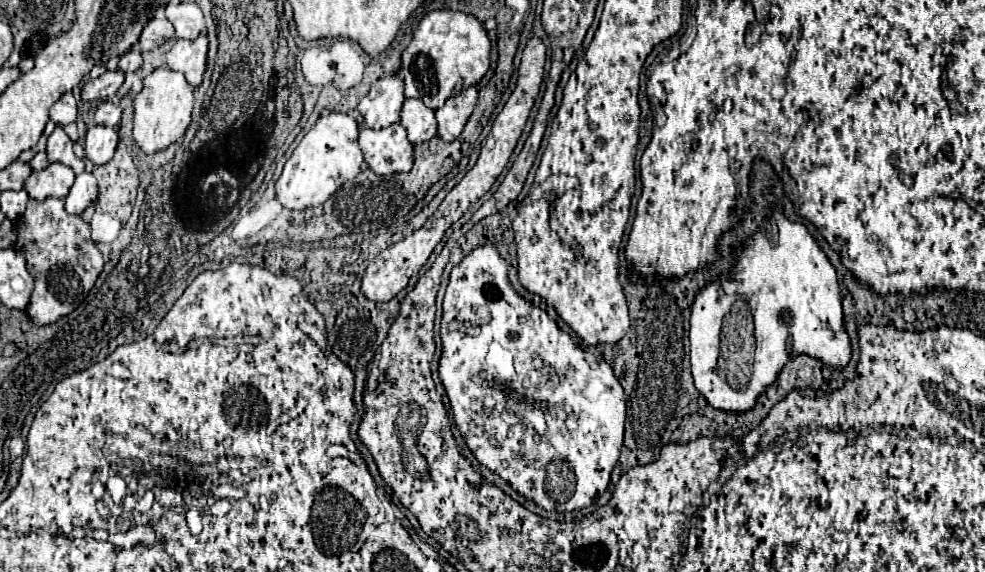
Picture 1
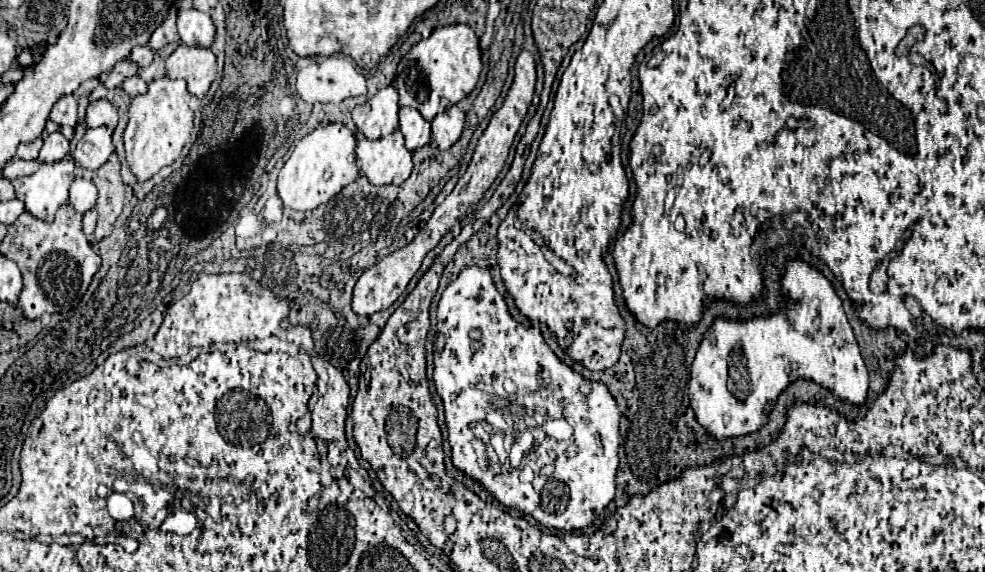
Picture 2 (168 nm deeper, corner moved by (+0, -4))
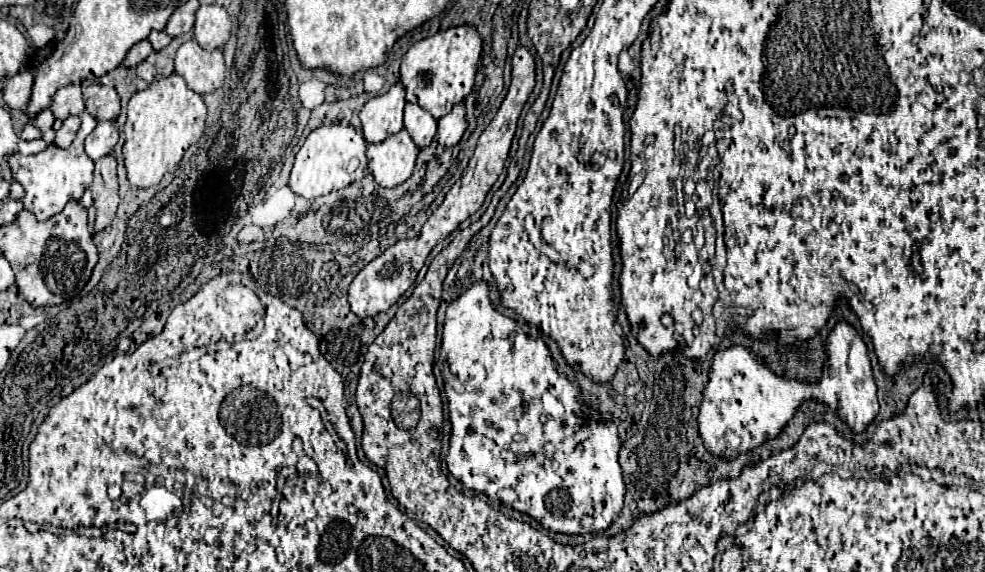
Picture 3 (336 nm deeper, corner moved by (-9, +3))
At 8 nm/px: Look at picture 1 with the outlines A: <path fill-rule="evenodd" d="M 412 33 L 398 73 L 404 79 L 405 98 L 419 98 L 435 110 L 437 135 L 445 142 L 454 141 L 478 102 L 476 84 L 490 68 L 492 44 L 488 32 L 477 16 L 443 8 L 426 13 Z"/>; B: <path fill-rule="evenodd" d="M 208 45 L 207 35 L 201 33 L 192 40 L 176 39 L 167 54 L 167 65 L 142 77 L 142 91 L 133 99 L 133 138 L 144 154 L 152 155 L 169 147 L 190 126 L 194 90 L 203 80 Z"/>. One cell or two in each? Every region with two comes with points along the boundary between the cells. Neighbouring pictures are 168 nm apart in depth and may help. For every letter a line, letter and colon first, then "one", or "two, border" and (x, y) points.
A: two, border (475, 85), (470, 85), (452, 95), (435, 111)
B: two, border (166, 66), (179, 71), (194, 87)

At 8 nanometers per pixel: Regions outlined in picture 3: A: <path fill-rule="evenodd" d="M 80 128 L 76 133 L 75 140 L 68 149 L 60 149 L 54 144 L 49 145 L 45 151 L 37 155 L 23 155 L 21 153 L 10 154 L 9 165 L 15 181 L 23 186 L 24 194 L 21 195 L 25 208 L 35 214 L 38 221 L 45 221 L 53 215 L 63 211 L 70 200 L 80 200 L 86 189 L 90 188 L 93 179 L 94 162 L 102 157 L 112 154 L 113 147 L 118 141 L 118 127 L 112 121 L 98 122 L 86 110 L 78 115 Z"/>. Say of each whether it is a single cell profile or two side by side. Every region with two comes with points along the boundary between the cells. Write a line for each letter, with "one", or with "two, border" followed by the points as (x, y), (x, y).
A: two, border (98, 122), (83, 141), (84, 151), (93, 162)

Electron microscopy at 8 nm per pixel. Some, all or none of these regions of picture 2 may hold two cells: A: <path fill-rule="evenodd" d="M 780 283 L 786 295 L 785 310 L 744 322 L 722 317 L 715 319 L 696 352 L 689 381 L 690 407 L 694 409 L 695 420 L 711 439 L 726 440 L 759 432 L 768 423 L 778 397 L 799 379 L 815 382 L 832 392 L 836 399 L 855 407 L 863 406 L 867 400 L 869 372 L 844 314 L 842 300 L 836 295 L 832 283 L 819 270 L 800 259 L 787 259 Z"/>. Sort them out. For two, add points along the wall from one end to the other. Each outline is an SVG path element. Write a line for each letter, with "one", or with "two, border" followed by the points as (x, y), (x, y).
A: one

